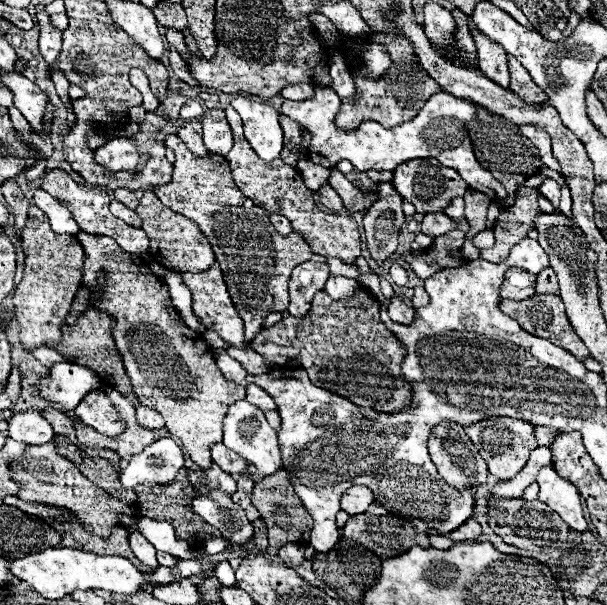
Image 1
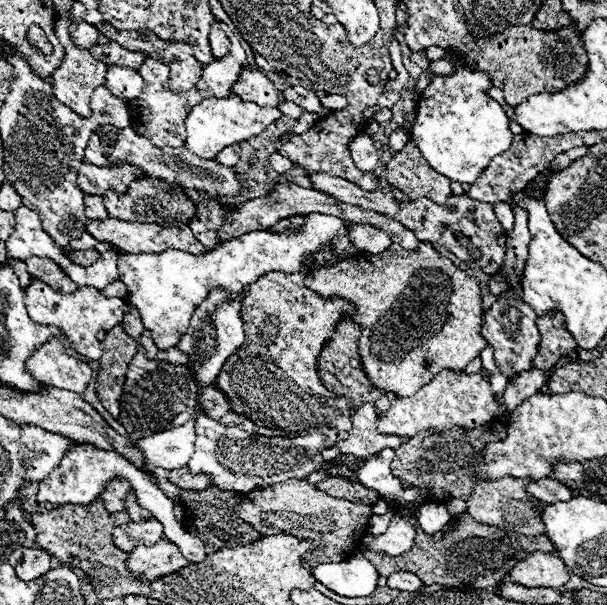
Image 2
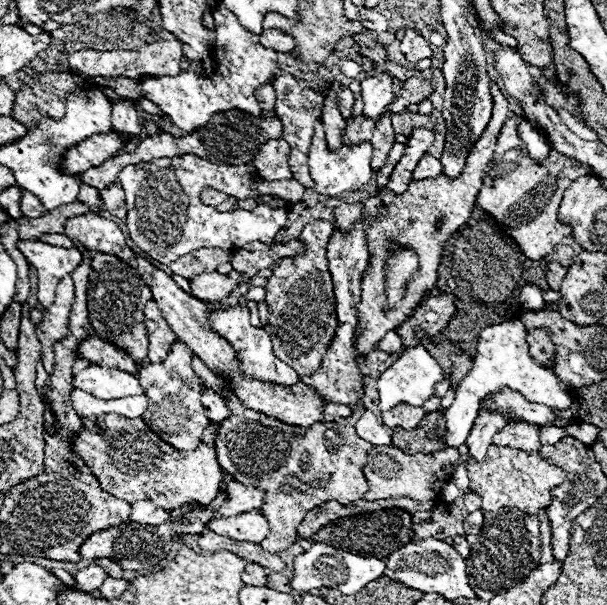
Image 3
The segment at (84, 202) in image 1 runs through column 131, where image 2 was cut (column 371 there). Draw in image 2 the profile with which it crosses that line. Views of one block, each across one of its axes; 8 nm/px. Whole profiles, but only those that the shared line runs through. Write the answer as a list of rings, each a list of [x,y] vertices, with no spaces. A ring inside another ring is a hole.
[[[346,222],[346,226],[348,226],[348,232],[350,232],[350,242],[352,242],[352,246],[356,250],[362,250],[362,252],[384,252],[384,248],[388,248],[392,244],[390,236],[384,230],[374,228],[370,224]]]

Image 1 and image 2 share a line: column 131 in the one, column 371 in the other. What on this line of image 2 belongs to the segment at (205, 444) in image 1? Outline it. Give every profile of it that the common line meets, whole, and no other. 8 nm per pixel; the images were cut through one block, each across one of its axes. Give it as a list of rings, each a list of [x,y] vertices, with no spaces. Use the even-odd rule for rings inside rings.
[[[392,242],[390,248],[380,254],[360,252],[352,260],[344,260],[336,266],[312,272],[306,278],[306,284],[308,288],[314,288],[314,292],[324,296],[344,296],[356,304],[356,316],[350,316],[350,320],[362,328],[362,336],[358,340],[362,364],[372,384],[384,390],[384,394],[394,392],[396,396],[412,396],[412,392],[428,384],[428,380],[432,380],[442,368],[466,368],[466,364],[472,362],[488,344],[480,334],[484,324],[480,280],[466,274],[456,264],[452,264],[452,260],[436,252],[430,242],[420,242],[416,252],[404,250],[396,242]]]

